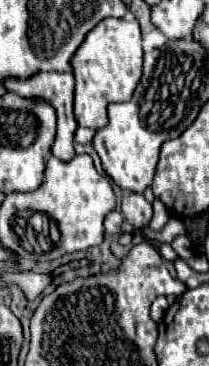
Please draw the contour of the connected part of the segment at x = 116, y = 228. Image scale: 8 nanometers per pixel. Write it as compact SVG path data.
M120 211L108 213L106 219L104 219L104 229L106 229L106 233L108 233L108 235L120 235L120 233L122 233L122 221L124 221L124 217L122 217Z

